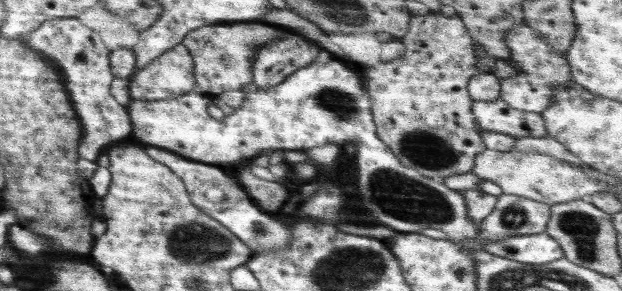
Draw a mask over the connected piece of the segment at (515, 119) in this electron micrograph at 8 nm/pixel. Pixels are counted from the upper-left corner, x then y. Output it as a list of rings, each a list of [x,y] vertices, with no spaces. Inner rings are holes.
[[[503,99],[474,101],[471,110],[483,131],[501,132],[518,140],[548,136],[544,119],[539,113],[517,110]]]

